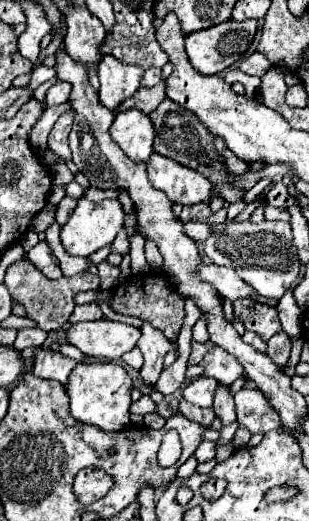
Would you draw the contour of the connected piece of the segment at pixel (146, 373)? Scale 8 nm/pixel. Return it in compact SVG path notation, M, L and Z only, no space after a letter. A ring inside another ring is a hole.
M143 321L141 333L143 335L137 341L137 347L141 349L141 353L145 357L145 363L143 363L139 373L141 373L141 377L143 377L143 381L147 385L153 385L153 383L157 383L159 373L163 371L163 357L165 357L165 353L174 351L178 357L179 352L165 339L165 335L159 329L151 327L151 323Z

